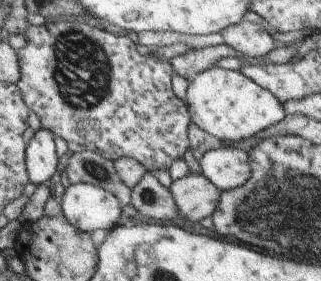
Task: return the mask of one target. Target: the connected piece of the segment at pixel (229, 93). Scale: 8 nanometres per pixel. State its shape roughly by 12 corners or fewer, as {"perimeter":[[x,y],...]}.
{"perimeter":[[240,70],[189,83],[193,123],[245,139],[286,119],[284,102]]}

